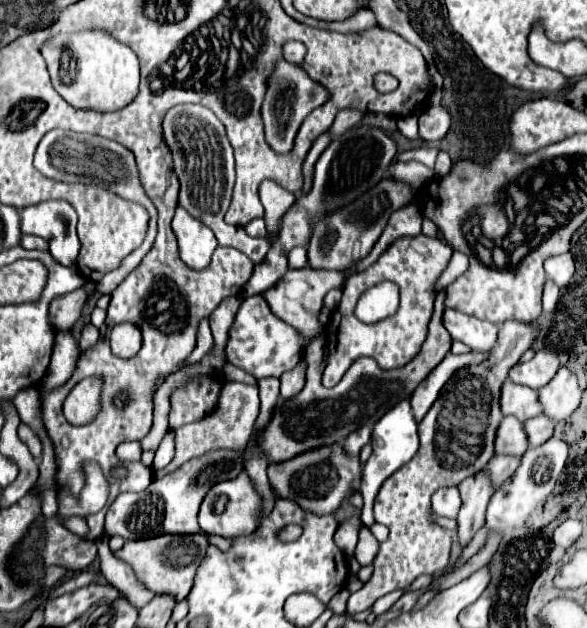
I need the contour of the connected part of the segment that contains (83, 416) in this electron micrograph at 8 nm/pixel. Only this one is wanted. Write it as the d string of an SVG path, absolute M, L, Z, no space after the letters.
M87 377L75 385L63 405L63 413L73 425L91 423L101 411L101 395L105 381L103 377Z

